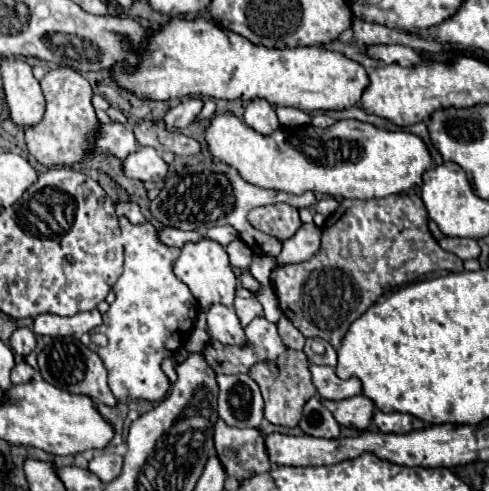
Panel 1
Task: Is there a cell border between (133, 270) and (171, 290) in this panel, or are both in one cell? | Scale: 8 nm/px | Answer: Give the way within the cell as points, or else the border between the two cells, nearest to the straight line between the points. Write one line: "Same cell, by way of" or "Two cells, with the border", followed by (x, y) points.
Same cell, by way of (153, 278)

